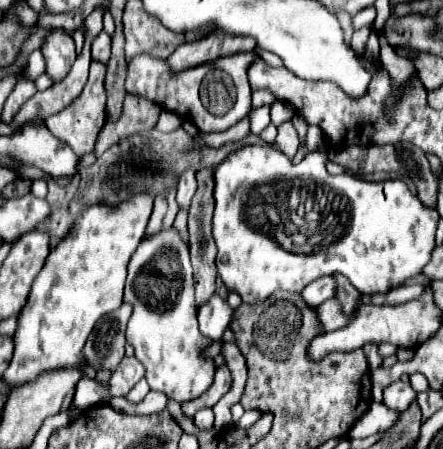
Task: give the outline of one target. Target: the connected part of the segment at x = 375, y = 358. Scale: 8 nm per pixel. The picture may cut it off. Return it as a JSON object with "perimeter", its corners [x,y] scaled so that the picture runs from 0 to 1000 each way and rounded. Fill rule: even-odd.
{"perimeter":[[[828,766],[828,771],[819,771],[819,780],[824,780],[824,793],[833,802],[833,820],[847,824],[860,811],[860,793],[851,784],[851,766]]]}

